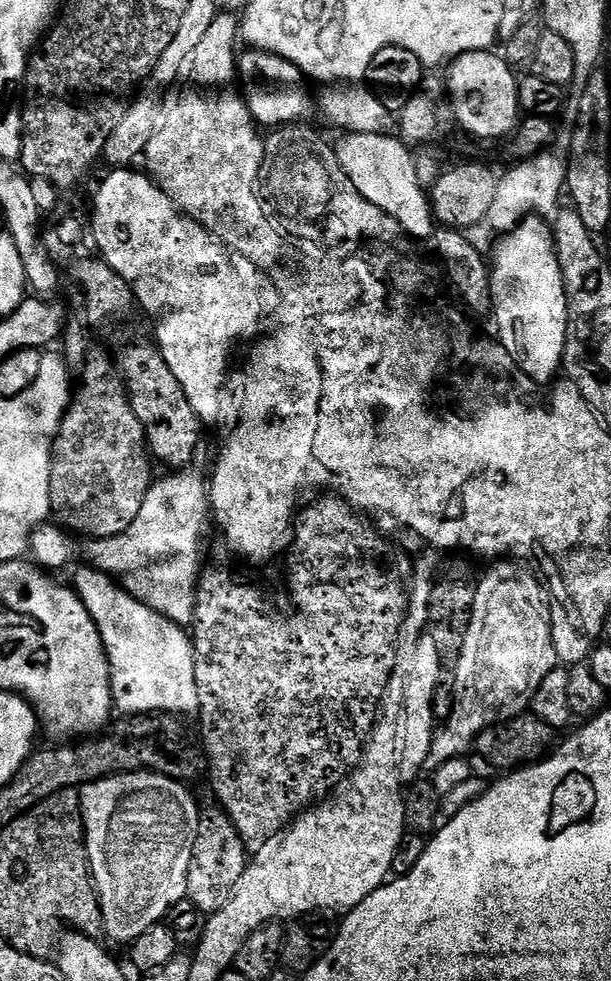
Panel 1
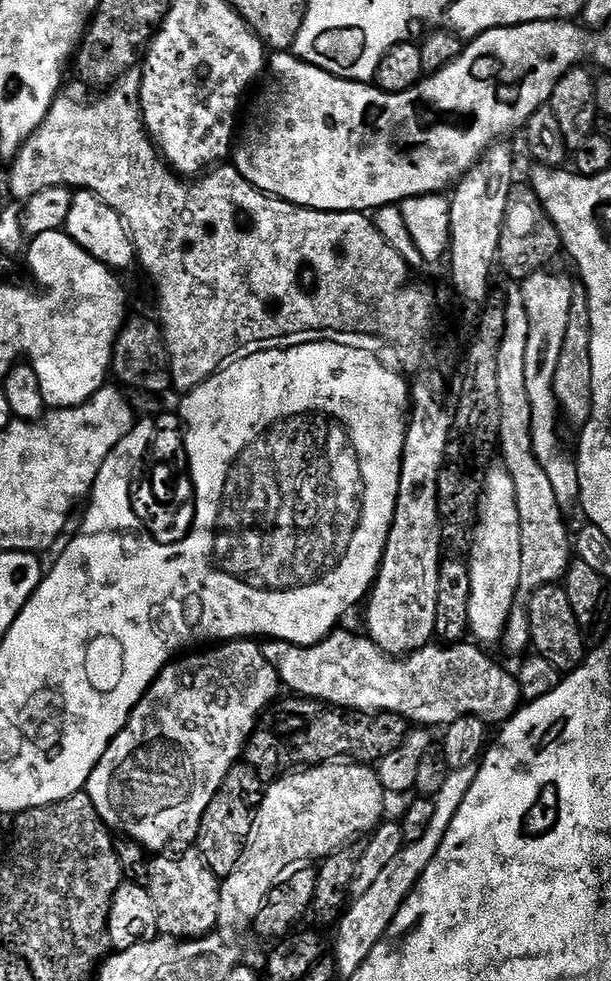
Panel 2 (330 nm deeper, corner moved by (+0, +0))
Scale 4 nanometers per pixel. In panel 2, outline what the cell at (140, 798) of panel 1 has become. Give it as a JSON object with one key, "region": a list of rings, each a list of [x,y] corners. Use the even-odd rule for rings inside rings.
{"region":[[[255,639],[229,640],[205,652],[205,656],[185,655],[161,670],[160,677],[137,702],[127,726],[110,742],[88,779],[86,791],[100,819],[113,833],[129,836],[152,854],[163,853],[172,843],[191,845],[195,841],[206,806],[210,806],[234,762],[243,757],[244,746],[260,717],[282,692],[274,666],[266,662],[264,649]],[[110,770],[114,786],[112,792],[106,792]]]}

